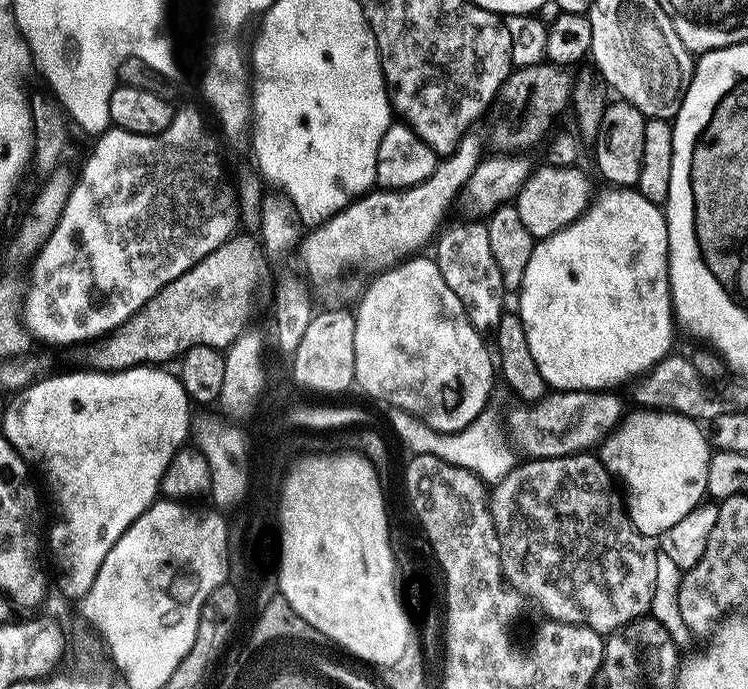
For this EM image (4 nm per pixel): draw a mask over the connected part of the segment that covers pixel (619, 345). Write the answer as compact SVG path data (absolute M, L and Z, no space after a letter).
M608 186L605 189L605 192L597 191L593 195L586 211L573 224L533 243L530 262L526 266L526 274L522 278L522 286L518 292L520 296L518 311L522 318L522 326L526 330L526 342L530 342L530 355L534 357L534 363L538 366L538 374L542 374L545 385L552 390L561 392L612 390L617 387L615 384L622 383L630 376L634 378L646 372L663 356L673 351L674 313L672 291L668 281L668 223L664 217L664 209L661 205L646 199L635 187Z

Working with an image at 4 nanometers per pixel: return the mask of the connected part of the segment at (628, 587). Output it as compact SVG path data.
M591 451L575 452L569 456L546 458L545 460L528 458L517 463L516 467L511 468L502 479L495 481L493 488L496 489L491 489L490 492L490 507L492 521L496 527L496 536L500 539L500 565L504 571L505 581L508 587L516 589L533 605L536 603L544 611L541 613L547 619L566 622L567 624L581 624L595 632L611 634L628 624L632 624L635 620L647 617L651 613L648 611L651 610L652 603L656 600L656 587L660 584L660 560L662 561L662 556L653 537L644 536L634 526L634 522L628 517L625 501L622 499L618 488L618 493L616 493L615 487L617 488L617 485L614 483L612 473L604 467L599 455L593 454Z

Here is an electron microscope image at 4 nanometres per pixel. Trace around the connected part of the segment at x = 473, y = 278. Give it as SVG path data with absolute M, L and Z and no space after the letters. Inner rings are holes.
M464 223L468 224L445 227L439 233L434 244L434 259L438 270L442 270L442 278L446 278L446 286L450 286L454 294L458 294L458 302L462 302L466 310L466 318L470 318L470 322L480 333L488 334L495 330L506 311L506 289L502 282L502 273L498 271L498 262L494 262L494 254L490 250L487 223Z

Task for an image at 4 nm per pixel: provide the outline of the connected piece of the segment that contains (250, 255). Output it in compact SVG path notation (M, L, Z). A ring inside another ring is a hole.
M233 234L218 250L206 254L186 274L174 278L154 298L143 304L133 316L107 333L89 343L83 349L84 360L89 369L97 372L120 372L124 368L141 366L164 366L167 360L175 361L184 355L184 351L196 344L227 350L233 342L245 334L252 320L252 311L256 308L256 295L260 292L260 283L264 280L266 257L263 247L255 235L240 236Z

